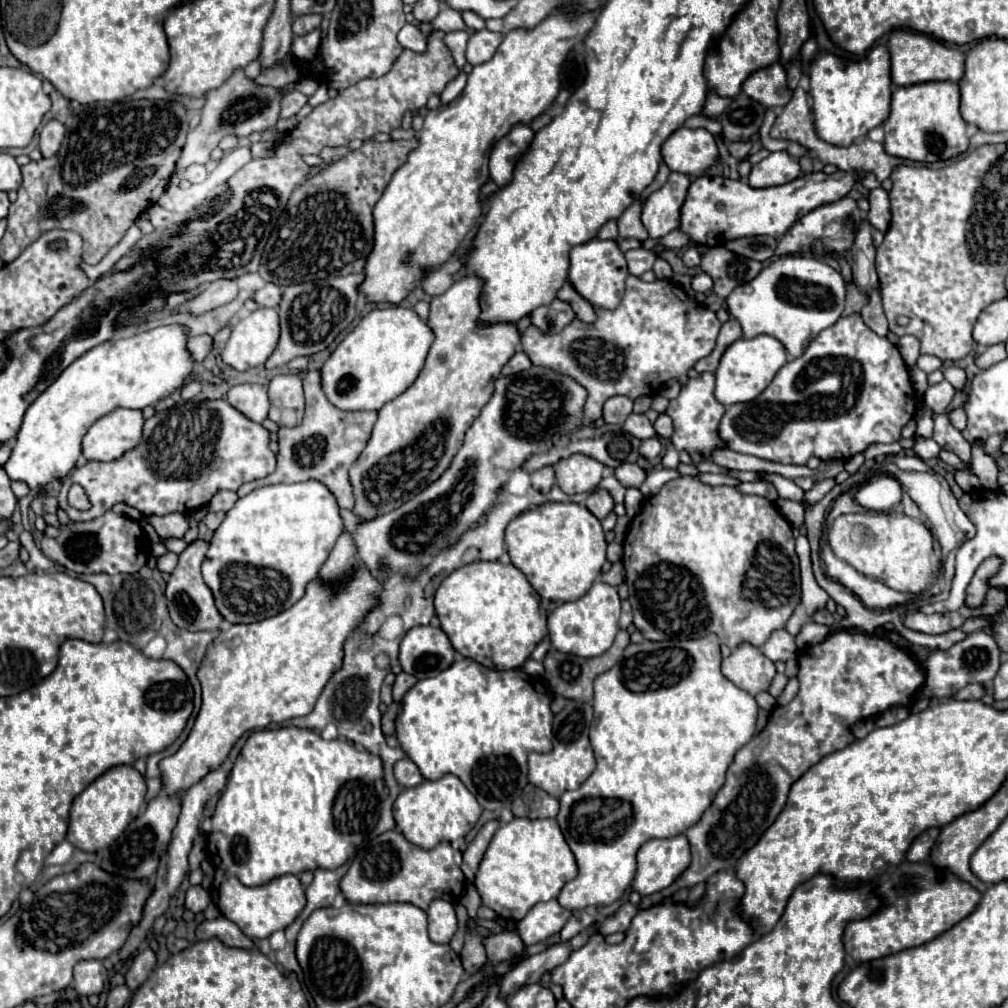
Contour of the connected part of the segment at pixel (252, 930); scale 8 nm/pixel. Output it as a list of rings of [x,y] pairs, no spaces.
[[[218,869],[210,891],[214,895],[214,903],[218,905],[220,913],[230,921],[234,921],[242,929],[242,933],[250,939],[266,939],[274,931],[286,929],[300,915],[300,909],[304,909],[306,905],[304,889],[296,875],[282,875],[260,887],[246,887],[236,877],[226,875],[224,871]]]

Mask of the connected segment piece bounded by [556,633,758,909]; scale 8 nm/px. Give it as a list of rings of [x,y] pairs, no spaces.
[[[708,635],[708,637],[700,637],[700,639],[688,639],[688,641],[642,641],[638,645],[630,643],[624,651],[624,657],[618,665],[614,665],[610,671],[602,673],[596,677],[594,681],[594,723],[590,727],[590,743],[596,755],[596,769],[594,773],[576,789],[576,791],[566,791],[560,797],[560,813],[556,817],[566,843],[570,845],[576,863],[578,863],[578,875],[568,881],[560,895],[558,901],[562,907],[566,909],[582,909],[586,905],[610,905],[616,899],[620,899],[620,895],[630,887],[634,873],[636,873],[636,851],[640,849],[640,845],[644,845],[648,839],[662,839],[662,837],[676,837],[680,833],[684,833],[688,827],[692,827],[704,813],[704,809],[708,809],[708,805],[712,803],[714,795],[718,793],[718,789],[724,785],[726,779],[726,769],[732,763],[736,751],[740,747],[744,747],[752,735],[756,733],[756,717],[758,717],[758,705],[756,699],[738,689],[732,681],[728,681],[722,671],[720,671],[720,639],[716,635]]]

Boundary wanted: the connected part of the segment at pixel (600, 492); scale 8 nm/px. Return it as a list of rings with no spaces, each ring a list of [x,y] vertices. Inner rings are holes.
[[[596,489],[594,493],[590,493],[590,497],[586,499],[586,507],[602,521],[606,515],[610,515],[614,511],[614,499],[608,491],[604,489]]]

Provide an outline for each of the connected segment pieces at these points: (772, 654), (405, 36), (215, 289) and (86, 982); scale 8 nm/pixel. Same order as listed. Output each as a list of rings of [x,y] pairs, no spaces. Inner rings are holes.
[[[778,629],[770,635],[770,639],[760,647],[760,651],[772,661],[788,661],[798,657],[798,647],[794,637],[786,629]]]
[[[406,23],[402,27],[402,31],[398,33],[398,41],[400,41],[402,47],[412,49],[416,53],[424,53],[426,51],[426,45],[428,45],[428,37],[418,27],[414,27],[410,23]]]
[[[238,279],[236,281],[212,281],[212,285],[206,285],[204,291],[192,297],[184,307],[180,307],[180,311],[190,311],[194,315],[200,315],[200,313],[206,313],[210,309],[230,303],[236,295],[238,295]]]
[[[80,961],[74,969],[74,989],[80,995],[100,995],[104,991],[108,971],[102,961]]]

